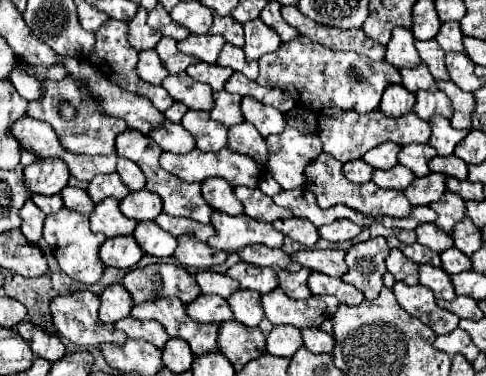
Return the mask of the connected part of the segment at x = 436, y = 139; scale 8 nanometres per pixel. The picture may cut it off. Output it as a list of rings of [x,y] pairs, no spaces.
[[[435,116],[431,118],[431,138],[429,138],[429,144],[437,150],[439,156],[449,156],[453,154],[455,146],[469,134],[467,130],[457,130],[451,126],[451,122],[443,116]]]

